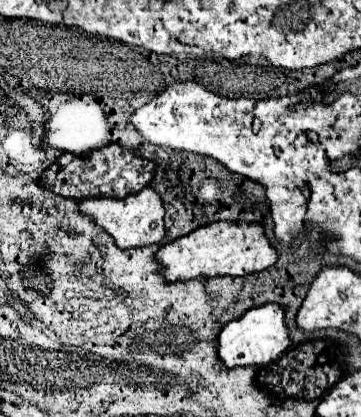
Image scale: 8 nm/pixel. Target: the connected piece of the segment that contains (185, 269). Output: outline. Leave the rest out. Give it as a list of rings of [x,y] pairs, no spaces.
[[[217,221],[195,229],[175,241],[165,243],[157,253],[155,261],[161,265],[159,275],[165,283],[211,279],[223,275],[251,275],[271,267],[277,261],[275,249],[269,245],[263,227],[257,223],[231,223]]]

